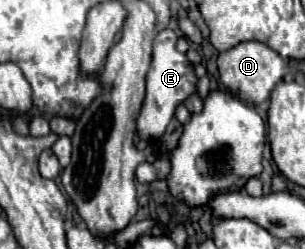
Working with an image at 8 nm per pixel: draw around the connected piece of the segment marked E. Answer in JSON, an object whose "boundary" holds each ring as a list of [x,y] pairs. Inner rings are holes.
{"boundary":[[[172,29],[160,31],[154,39],[152,65],[146,75],[146,99],[144,99],[142,111],[138,115],[138,125],[136,125],[136,131],[138,131],[140,139],[144,139],[144,141],[158,141],[164,135],[166,125],[174,117],[176,107],[180,103],[184,103],[192,93],[196,93],[198,77],[194,73],[194,67],[186,59],[186,55],[176,49],[176,39],[178,39],[178,35]]]}

